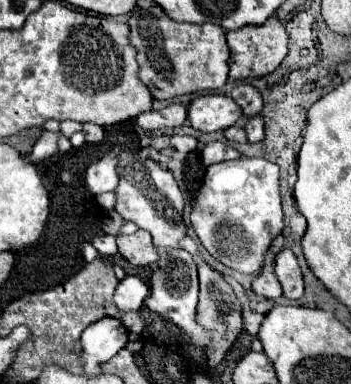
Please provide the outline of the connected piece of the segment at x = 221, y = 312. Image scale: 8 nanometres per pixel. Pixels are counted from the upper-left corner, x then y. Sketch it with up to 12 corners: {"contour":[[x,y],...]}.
{"contour":[[199,263],[195,319],[217,367],[243,329],[231,285]]}

